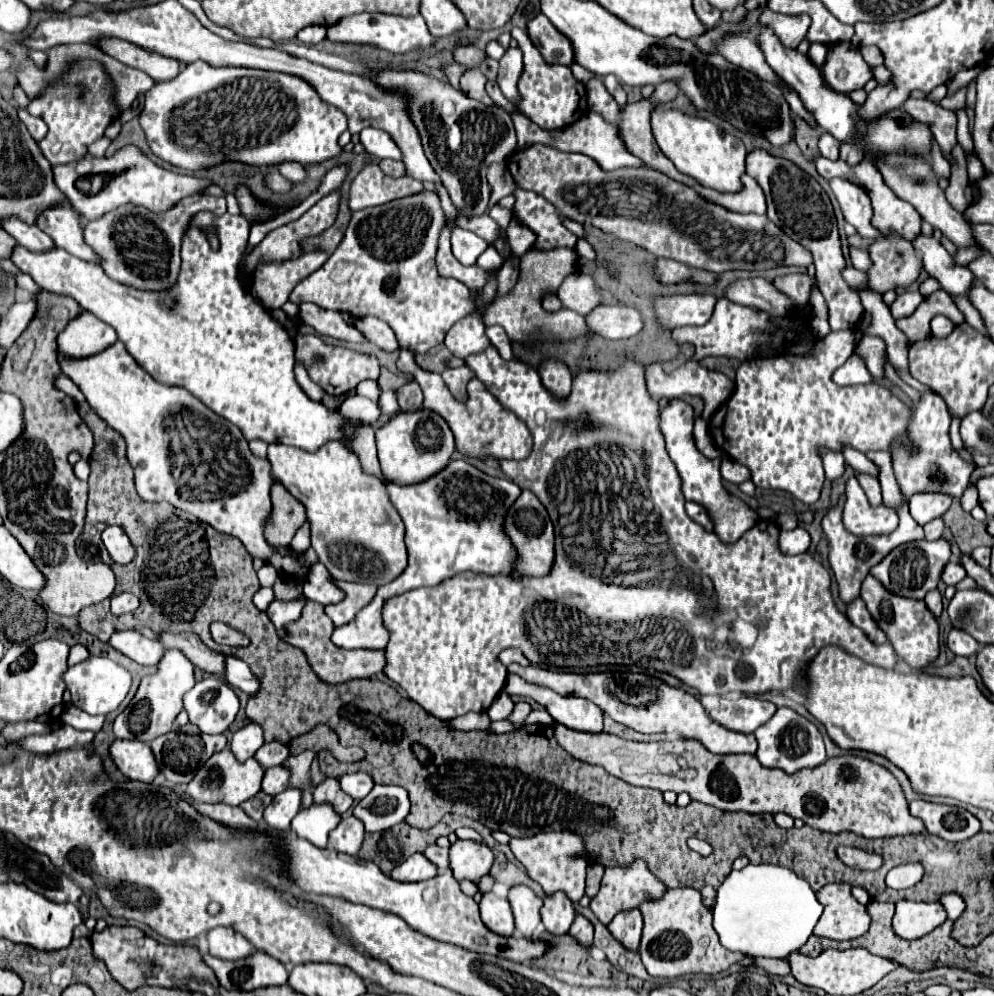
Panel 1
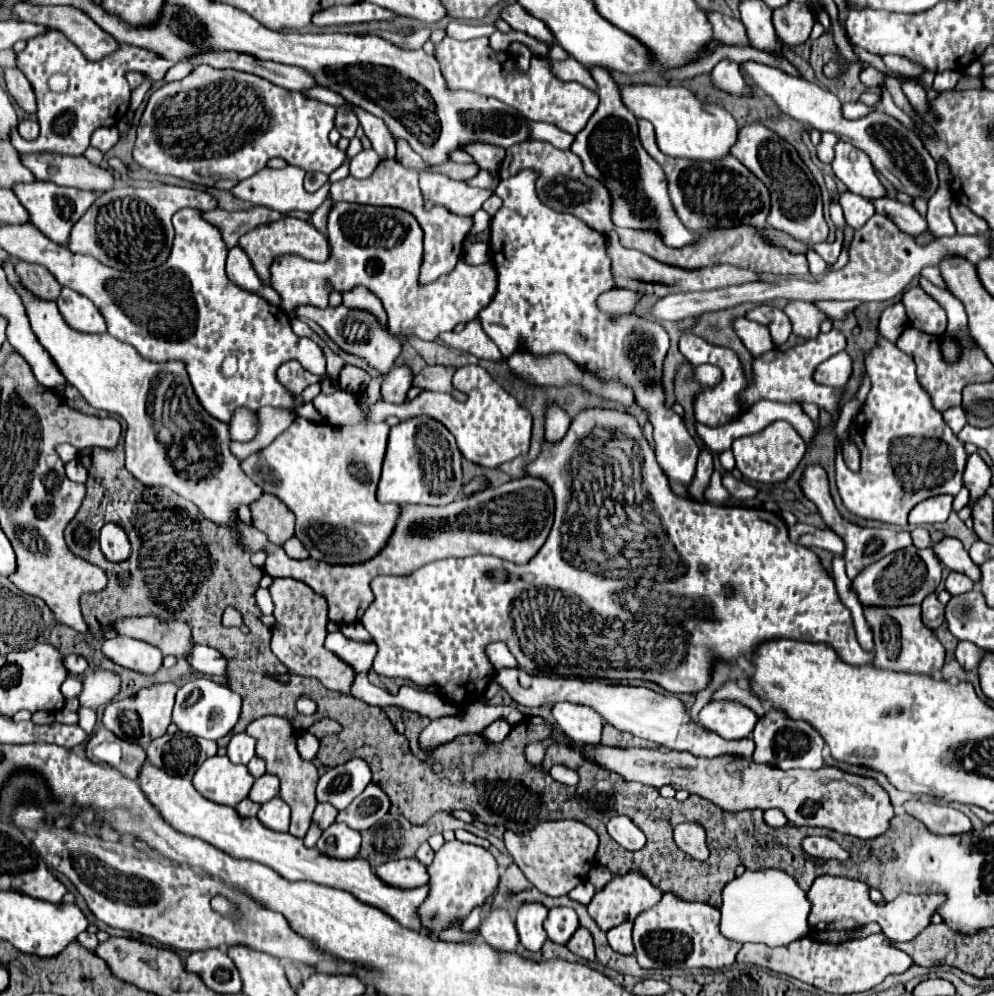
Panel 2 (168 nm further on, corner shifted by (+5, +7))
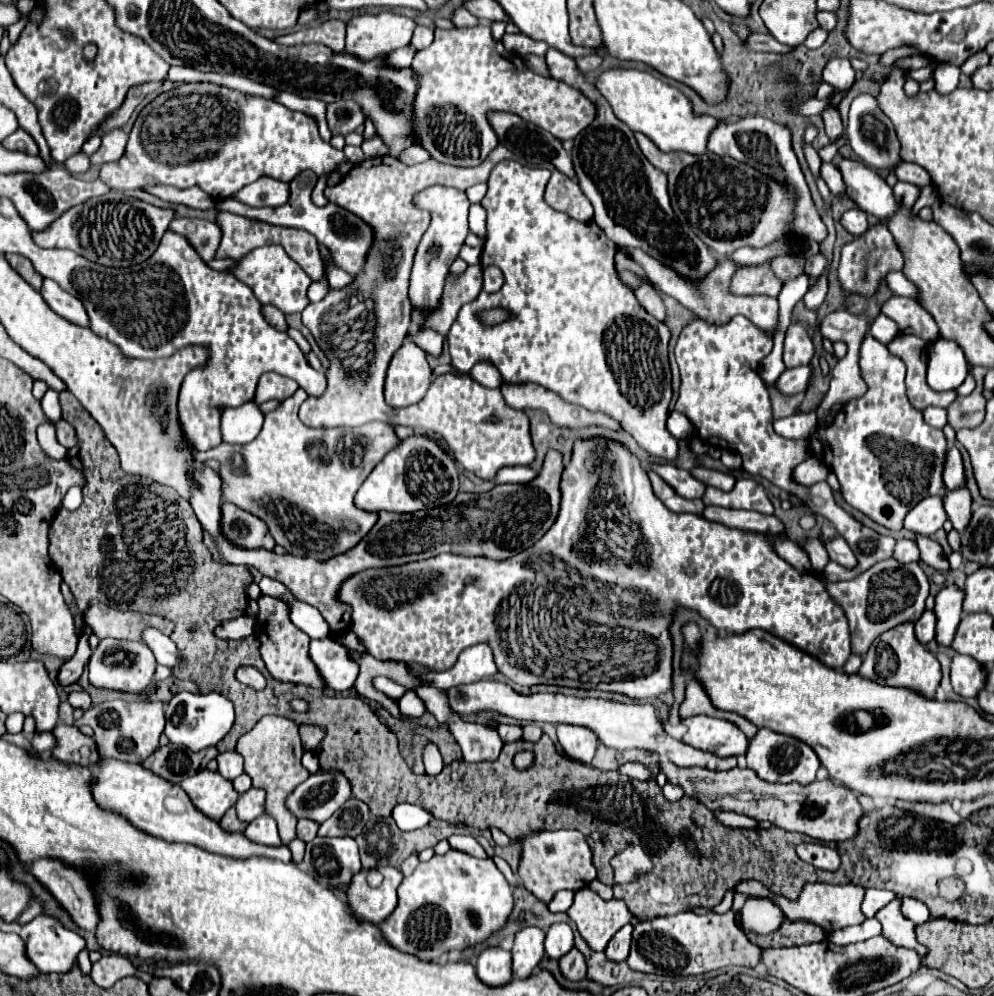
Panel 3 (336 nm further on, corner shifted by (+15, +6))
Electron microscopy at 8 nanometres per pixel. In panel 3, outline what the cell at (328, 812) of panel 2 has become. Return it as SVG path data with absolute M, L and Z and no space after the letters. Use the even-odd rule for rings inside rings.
M306 818L298 820L298 838L302 838L304 842L310 842L318 834L318 826L320 824L314 820L306 820Z

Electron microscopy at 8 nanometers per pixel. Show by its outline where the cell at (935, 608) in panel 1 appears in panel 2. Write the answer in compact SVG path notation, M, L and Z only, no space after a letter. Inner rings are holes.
M928 595L922 603L922 621L926 623L928 629L938 629L944 621L944 605L936 599L936 595Z

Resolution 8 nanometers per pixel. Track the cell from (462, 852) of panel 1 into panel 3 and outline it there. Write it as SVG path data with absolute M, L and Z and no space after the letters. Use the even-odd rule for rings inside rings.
M448 850L442 856L432 856L428 862L420 862L418 868L402 880L398 906L380 924L380 930L394 948L424 960L436 960L448 950L464 950L482 942L506 924L510 910L512 886L492 858L480 860L458 850Z

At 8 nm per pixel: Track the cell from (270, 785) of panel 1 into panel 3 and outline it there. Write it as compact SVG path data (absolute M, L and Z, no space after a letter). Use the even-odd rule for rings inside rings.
M260 788L246 790L236 802L236 810L238 810L240 820L252 822L254 818L258 818L264 812L264 800L266 800L264 790L260 790Z

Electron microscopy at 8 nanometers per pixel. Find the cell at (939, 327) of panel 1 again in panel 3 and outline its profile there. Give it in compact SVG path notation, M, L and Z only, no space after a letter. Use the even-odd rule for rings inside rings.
M892 296L882 304L882 314L892 318L900 332L914 334L924 338L926 342L934 342L938 338L938 324L932 314L922 308L916 300L904 296Z

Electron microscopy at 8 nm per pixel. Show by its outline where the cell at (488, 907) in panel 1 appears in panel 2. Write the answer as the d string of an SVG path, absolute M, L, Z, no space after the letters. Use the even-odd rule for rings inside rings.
M494 909L488 919L482 921L480 935L496 951L512 953L518 949L518 933L514 927L514 919L504 909Z

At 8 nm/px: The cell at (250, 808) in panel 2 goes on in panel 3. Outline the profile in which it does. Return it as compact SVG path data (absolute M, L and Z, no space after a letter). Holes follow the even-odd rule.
M230 808L230 810L224 814L224 818L220 820L220 824L222 824L224 830L244 830L244 826L246 826L246 822L242 822L242 820L236 816L236 808Z

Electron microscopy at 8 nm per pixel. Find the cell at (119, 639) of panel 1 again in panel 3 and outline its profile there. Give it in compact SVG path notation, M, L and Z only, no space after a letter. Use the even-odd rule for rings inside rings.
M106 638L106 640L100 640L96 650L92 652L88 666L90 666L90 682L94 686L140 694L154 676L156 658L154 658L152 650L148 650L148 646L144 646L144 642L128 642L128 640Z

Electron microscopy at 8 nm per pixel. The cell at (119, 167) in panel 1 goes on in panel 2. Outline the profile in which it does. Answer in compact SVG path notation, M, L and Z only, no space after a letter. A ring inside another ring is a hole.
M20 153L22 165L26 165L34 179L52 181L64 187L78 187L90 191L110 191L114 187L114 177L110 171L92 165L84 155L66 157L56 153Z

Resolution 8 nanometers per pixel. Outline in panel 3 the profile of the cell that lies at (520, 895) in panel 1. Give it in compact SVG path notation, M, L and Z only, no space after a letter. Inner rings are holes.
M524 926L516 932L514 946L512 946L512 972L516 978L528 978L544 956L544 932L538 926Z

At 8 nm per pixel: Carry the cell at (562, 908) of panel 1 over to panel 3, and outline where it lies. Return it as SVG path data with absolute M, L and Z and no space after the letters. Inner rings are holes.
M556 922L546 930L546 940L544 940L544 948L546 954L550 958L560 958L562 954L566 954L570 948L574 946L574 936L572 936L572 928L566 922Z

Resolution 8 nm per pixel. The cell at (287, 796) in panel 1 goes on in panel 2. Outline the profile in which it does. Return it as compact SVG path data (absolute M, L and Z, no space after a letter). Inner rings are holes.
M274 797L272 801L268 801L260 807L258 821L262 821L262 825L272 831L286 833L288 823L290 823L290 807L280 797Z

